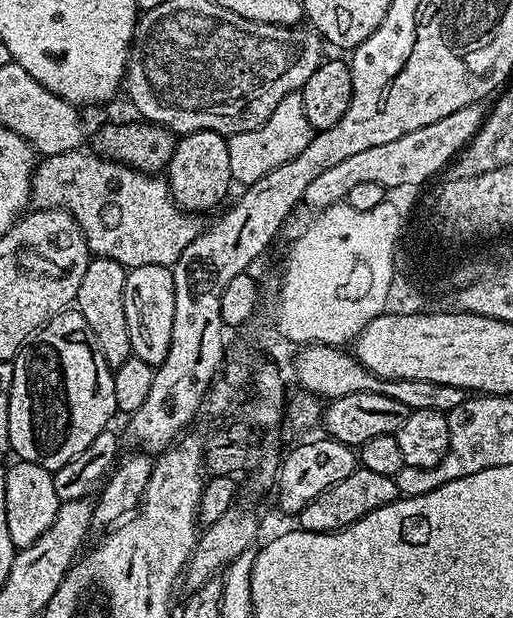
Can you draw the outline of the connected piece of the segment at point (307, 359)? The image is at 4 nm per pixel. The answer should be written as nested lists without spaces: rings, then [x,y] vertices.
[[[305,344],[300,347],[297,359],[293,362],[293,370],[297,373],[296,385],[309,394],[315,394],[322,400],[342,398],[355,392],[375,392],[383,396],[391,396],[391,400],[399,400],[410,412],[414,410],[434,410],[449,415],[459,404],[463,404],[467,391],[451,384],[435,384],[431,380],[395,380],[377,378],[360,362],[349,358],[344,349],[336,346],[318,346]]]

